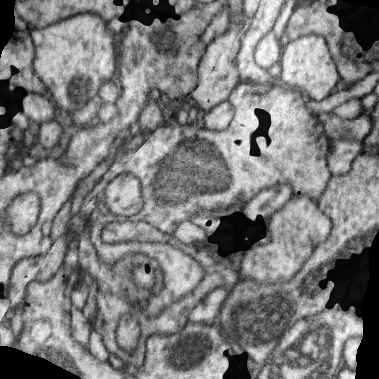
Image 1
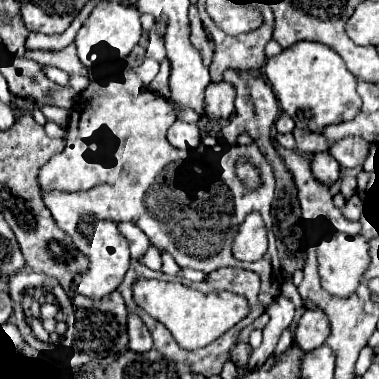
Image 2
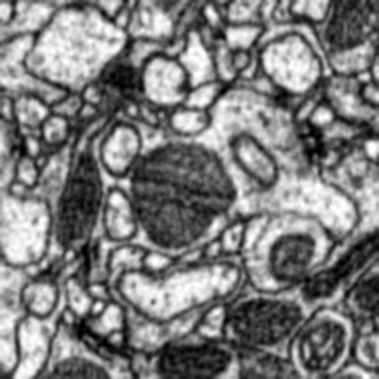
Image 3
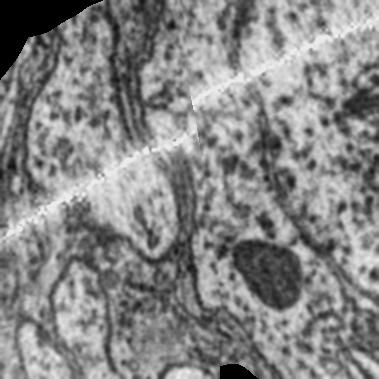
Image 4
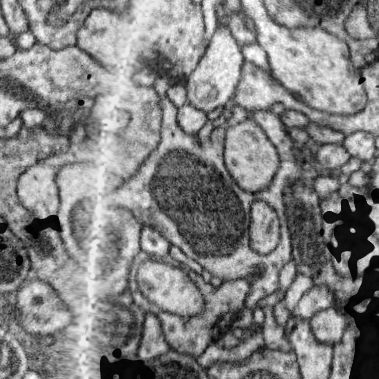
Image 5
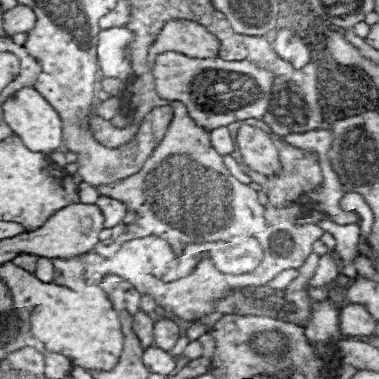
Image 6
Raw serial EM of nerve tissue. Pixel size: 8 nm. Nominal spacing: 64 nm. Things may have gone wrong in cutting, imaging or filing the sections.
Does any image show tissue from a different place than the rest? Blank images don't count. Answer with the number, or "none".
4

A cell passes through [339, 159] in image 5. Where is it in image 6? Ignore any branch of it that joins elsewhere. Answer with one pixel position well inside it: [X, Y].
[167, 333]

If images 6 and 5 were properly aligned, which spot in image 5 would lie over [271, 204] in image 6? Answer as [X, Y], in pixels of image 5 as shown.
[219, 291]

